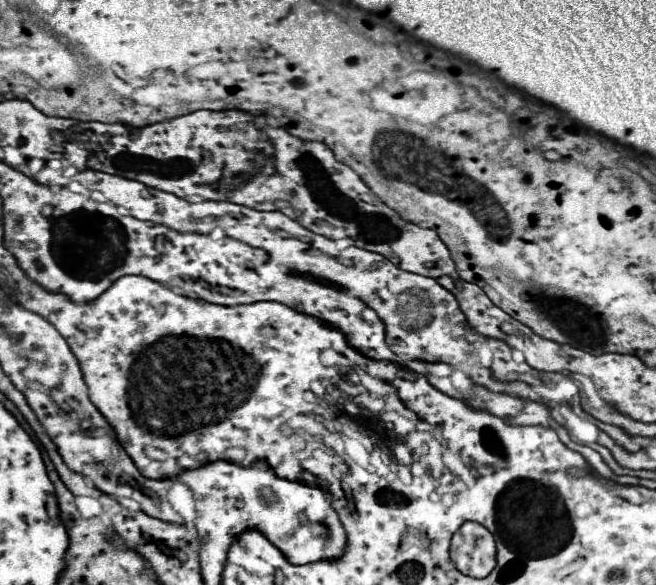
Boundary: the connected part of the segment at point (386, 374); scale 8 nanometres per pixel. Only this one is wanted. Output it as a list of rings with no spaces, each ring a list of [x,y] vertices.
[[[375,361],[375,367],[371,369],[371,371],[367,371],[369,375],[375,375],[375,377],[379,377],[379,379],[385,379],[385,381],[393,381],[395,379],[395,365],[391,365],[391,363],[387,363],[387,361]]]

